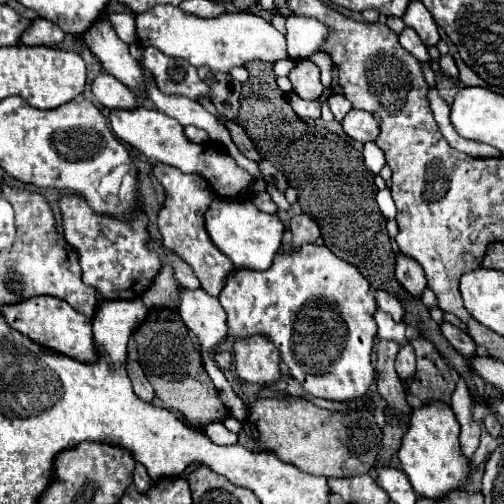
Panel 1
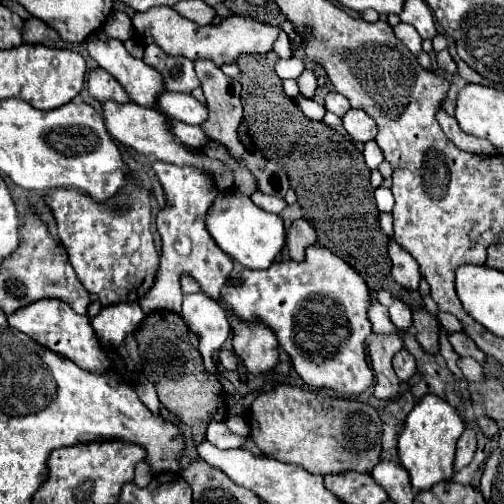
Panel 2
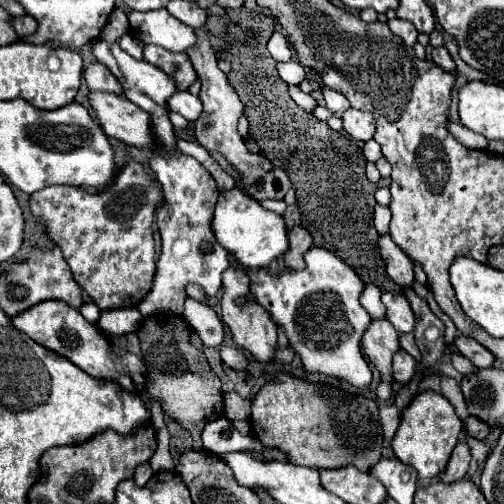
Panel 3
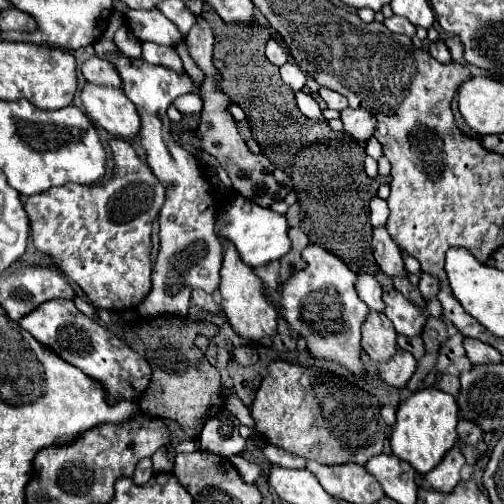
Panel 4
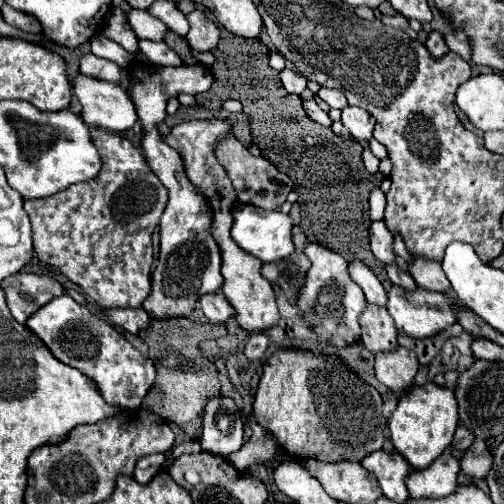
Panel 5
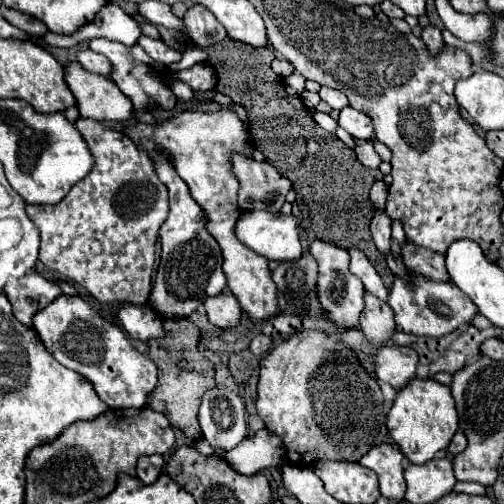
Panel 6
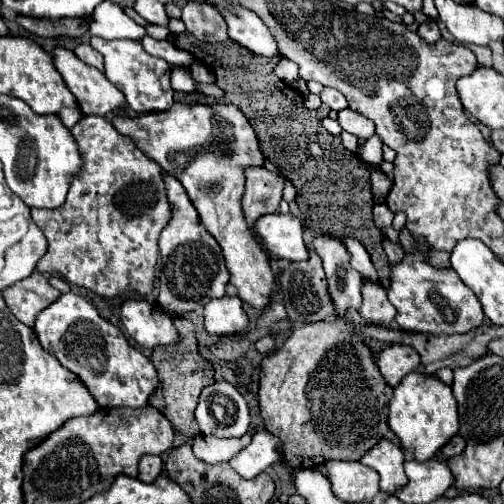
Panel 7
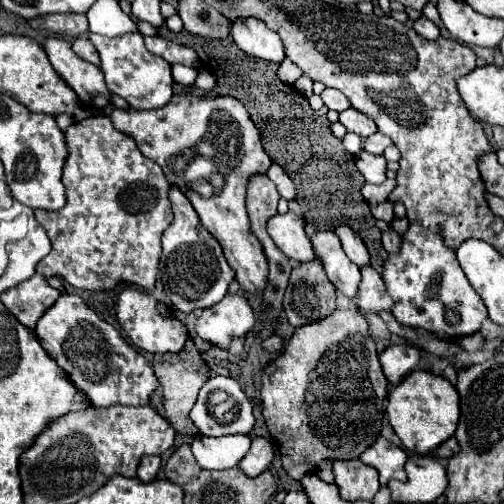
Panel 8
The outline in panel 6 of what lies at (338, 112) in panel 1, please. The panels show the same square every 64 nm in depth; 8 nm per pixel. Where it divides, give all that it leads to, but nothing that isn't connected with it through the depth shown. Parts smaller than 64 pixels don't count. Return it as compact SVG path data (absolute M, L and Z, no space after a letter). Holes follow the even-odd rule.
M320 88L320 98L328 104L328 106L332 106L332 108L336 108L336 110L342 110L344 106L348 106L348 100L346 100L346 96L340 92L340 90L332 90L332 88Z

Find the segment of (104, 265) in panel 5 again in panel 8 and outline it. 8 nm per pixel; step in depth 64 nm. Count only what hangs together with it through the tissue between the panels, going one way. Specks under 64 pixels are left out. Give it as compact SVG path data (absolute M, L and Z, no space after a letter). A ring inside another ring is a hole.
M104 114L74 122L74 126L66 130L66 142L70 150L64 166L66 206L54 212L34 210L38 224L46 230L52 242L50 254L38 262L36 272L46 278L58 276L80 290L114 290L118 286L138 286L146 292L154 290L162 252L160 236L172 222L168 200L170 182L160 166L148 160L130 136L116 132L110 118Z

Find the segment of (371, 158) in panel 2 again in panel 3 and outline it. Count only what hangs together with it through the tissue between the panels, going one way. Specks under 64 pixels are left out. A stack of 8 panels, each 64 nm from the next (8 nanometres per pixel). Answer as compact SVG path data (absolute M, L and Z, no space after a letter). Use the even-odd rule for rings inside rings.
M368 140L368 142L364 144L362 152L364 152L366 160L368 160L368 162L374 162L374 164L382 158L382 152L380 152L380 146L378 146L378 142L376 142L376 140Z

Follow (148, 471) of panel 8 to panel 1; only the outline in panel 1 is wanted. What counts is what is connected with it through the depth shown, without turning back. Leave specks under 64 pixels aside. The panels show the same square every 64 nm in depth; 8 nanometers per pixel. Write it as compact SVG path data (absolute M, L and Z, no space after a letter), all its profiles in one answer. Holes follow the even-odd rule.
M136 464L134 484L136 484L136 490L138 490L140 494L146 494L146 492L150 490L150 486L152 486L152 480L150 480L150 476L148 476L148 472L144 470L142 464Z

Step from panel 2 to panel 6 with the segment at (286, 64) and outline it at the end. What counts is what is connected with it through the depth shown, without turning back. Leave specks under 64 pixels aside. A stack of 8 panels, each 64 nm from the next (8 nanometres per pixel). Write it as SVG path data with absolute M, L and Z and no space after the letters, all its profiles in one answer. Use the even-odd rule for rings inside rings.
M296 72L284 78L284 88L290 94L302 94L304 92L304 84L306 84L306 78L300 76L300 74L296 74Z

